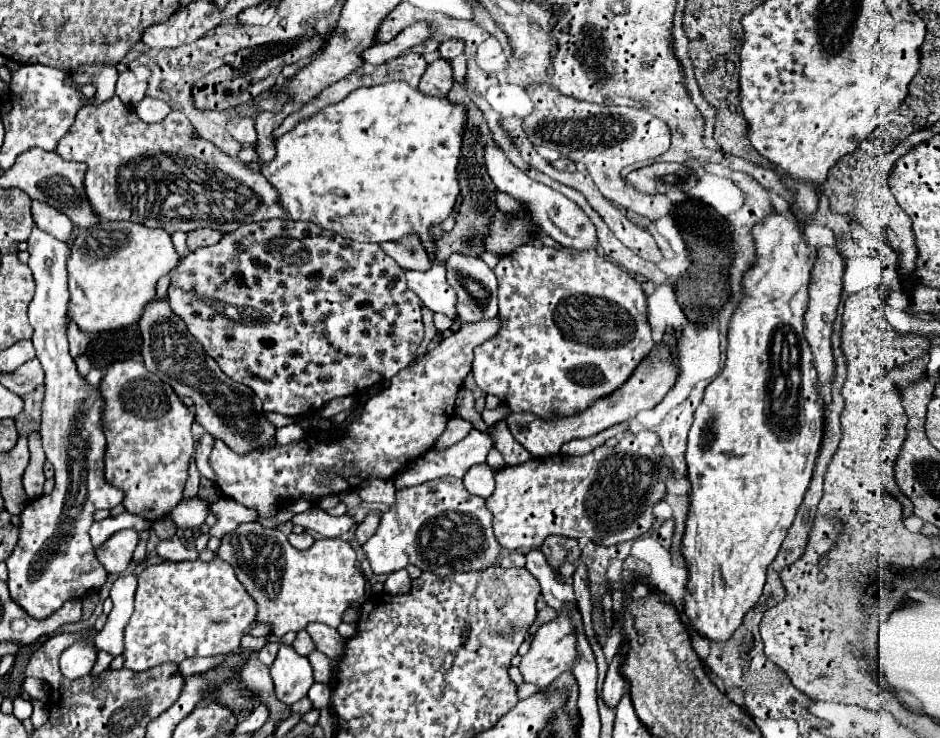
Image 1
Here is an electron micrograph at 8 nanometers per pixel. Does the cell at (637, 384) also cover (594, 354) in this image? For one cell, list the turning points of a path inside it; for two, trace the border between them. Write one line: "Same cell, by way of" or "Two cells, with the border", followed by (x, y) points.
Two cells, with the border (595, 403), (601, 398), (611, 397), (611, 394), (614, 394), (623, 386), (634, 374), (637, 366), (654, 348)

